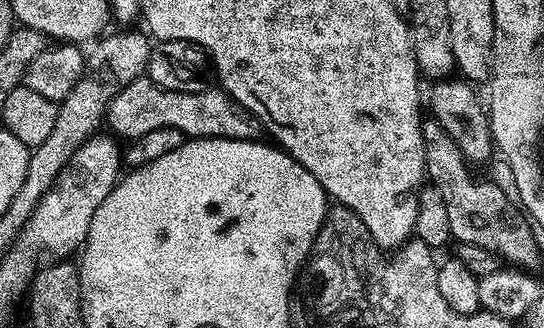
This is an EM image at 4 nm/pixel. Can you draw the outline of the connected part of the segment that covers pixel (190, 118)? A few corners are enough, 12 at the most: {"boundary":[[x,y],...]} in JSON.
{"boundary":[[147,76],[109,100],[131,140],[173,126],[189,139],[261,137],[224,90],[166,91]]}

